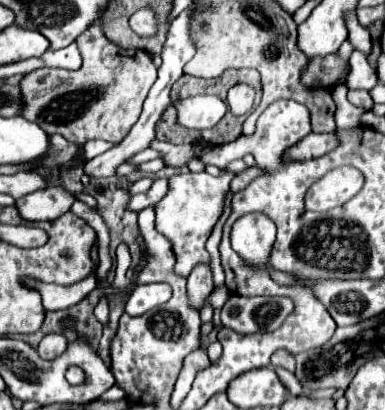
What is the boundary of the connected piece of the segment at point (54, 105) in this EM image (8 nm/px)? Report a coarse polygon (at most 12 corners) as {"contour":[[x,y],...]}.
{"contour":[[98,23],[79,70],[25,74],[21,116],[49,136],[117,144],[157,67]]}

